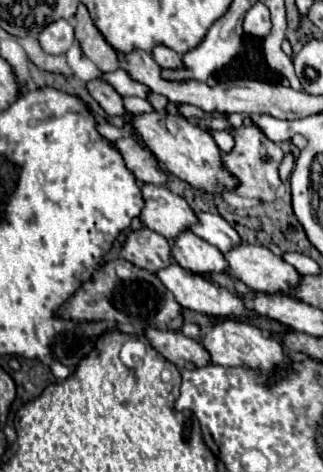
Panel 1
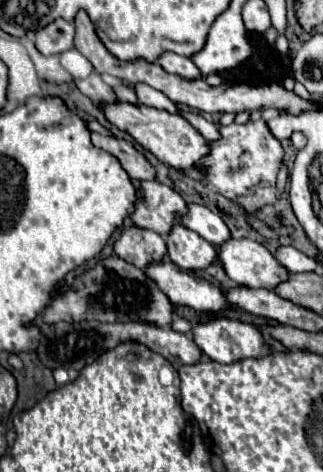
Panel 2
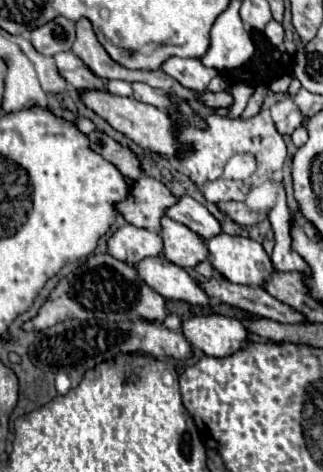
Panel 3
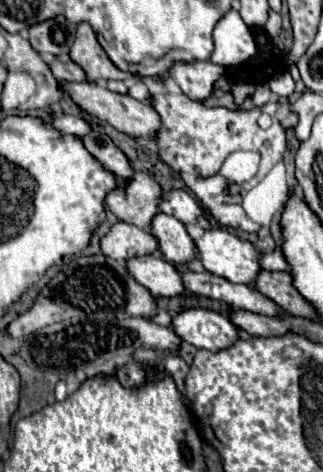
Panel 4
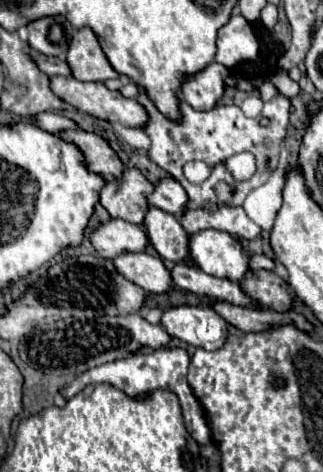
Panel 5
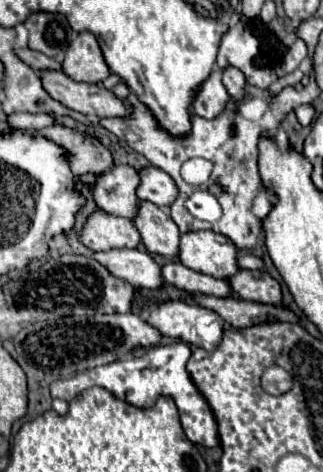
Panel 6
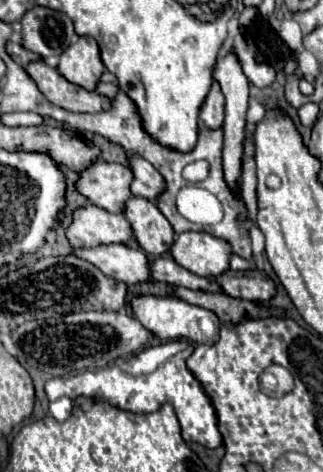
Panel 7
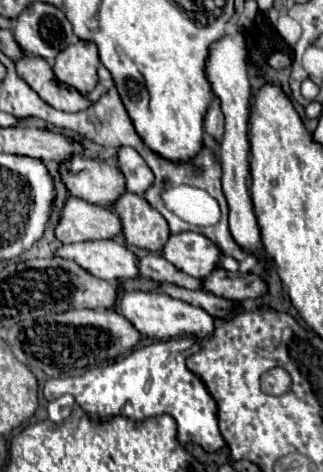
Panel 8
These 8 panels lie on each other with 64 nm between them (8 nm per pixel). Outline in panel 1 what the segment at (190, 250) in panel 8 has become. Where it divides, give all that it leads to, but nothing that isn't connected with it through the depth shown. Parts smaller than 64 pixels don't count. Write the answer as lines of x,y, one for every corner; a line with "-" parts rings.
242,244
240,248
228,252
226,260
230,262
230,272
258,292
286,294
302,280
294,266
264,246

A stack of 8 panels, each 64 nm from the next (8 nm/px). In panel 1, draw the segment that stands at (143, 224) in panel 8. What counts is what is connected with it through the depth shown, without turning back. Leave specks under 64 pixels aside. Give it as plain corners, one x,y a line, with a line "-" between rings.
190,230
182,232
172,242
172,258
194,274
224,274
230,268
228,260
216,246
204,242

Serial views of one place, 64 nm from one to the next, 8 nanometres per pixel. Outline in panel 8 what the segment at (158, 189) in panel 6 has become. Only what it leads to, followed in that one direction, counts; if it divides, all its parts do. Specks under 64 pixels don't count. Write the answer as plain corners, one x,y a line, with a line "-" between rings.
118,148
118,166
126,176
126,190
144,194
154,184
154,174
134,148

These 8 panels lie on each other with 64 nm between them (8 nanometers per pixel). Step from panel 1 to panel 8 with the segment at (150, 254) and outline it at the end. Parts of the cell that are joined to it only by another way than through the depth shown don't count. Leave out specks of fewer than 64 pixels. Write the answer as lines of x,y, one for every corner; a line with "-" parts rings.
68,198
64,214
56,226
56,238
64,244
112,240
120,234
122,220
116,212
80,198

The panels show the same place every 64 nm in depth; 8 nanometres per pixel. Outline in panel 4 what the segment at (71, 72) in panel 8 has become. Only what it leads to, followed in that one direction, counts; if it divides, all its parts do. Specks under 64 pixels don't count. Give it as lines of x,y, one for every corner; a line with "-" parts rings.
88,22
78,24
78,32
76,32
76,40
70,48
70,56
78,66
84,68
90,82
136,78
136,74
124,72
112,64
112,60
106,56
106,52
98,44
96,34

